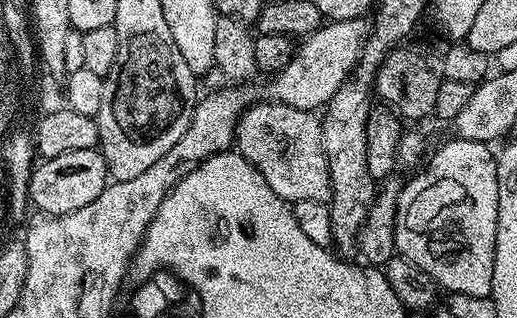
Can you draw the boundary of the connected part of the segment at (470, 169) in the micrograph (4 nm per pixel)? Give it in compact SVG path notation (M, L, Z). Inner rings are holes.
M457 136L451 139L434 155L431 153L430 163L428 158L417 171L419 174L406 187L398 190L394 249L401 257L416 264L416 268L428 272L428 276L439 287L447 286L450 294L488 298L492 288L492 264L498 227L498 160L495 151L490 151L492 149L487 143Z

